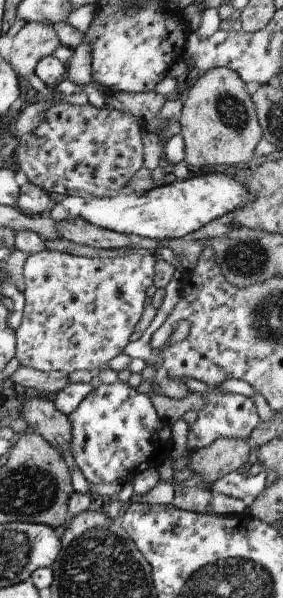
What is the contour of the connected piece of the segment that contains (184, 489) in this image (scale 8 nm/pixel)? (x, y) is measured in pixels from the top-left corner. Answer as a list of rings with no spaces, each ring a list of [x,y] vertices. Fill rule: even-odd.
[[[198,473],[192,478],[177,482],[174,484],[175,497],[172,504],[183,511],[210,514],[209,506],[213,499],[209,493],[209,485]]]

